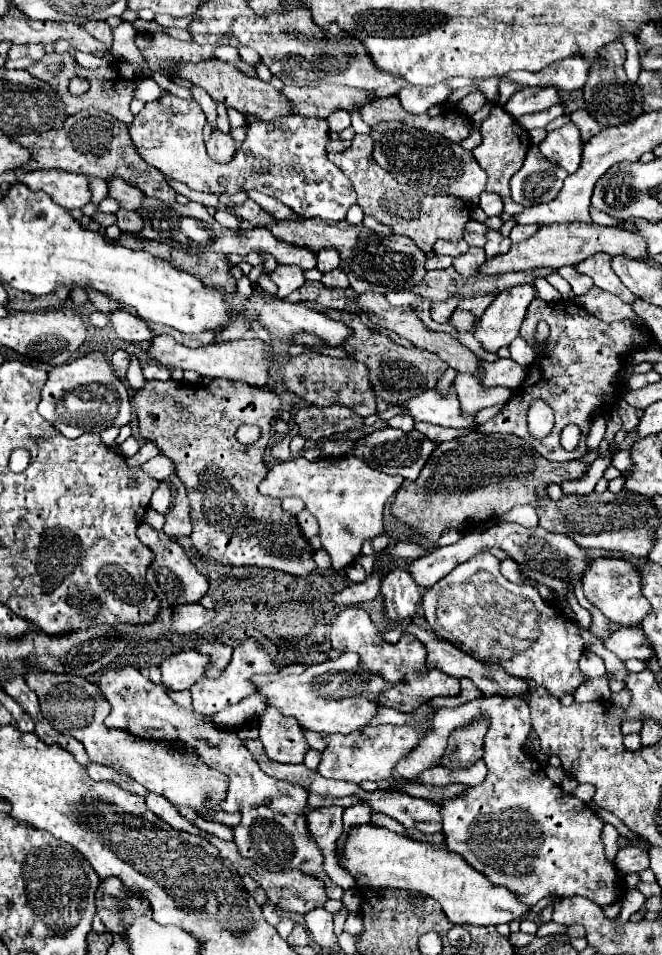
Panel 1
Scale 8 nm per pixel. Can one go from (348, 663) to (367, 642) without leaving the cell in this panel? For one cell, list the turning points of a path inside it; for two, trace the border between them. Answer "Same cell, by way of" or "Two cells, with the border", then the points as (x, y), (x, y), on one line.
Two cells, with the border (344, 653), (357, 653), (359, 655), (360, 669), (378, 675), (378, 677), (386, 681)

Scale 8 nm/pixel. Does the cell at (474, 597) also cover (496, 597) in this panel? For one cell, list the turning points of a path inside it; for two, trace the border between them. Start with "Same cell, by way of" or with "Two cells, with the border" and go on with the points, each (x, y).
Same cell, by way of (489, 591)

